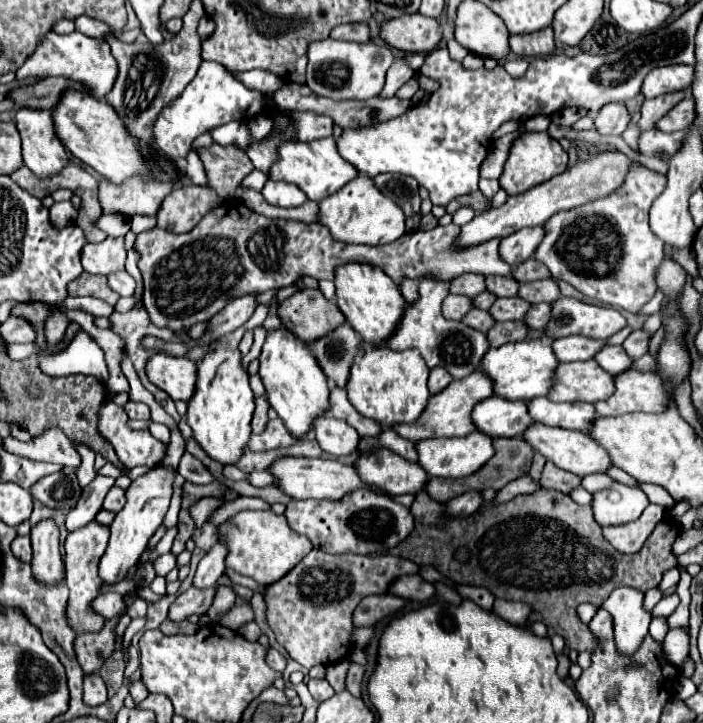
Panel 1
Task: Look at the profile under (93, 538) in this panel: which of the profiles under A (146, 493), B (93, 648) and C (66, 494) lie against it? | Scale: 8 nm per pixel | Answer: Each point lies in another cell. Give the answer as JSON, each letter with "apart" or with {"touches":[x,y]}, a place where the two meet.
{"A":{"touches":[100,559]},"B":{"touches":[94,631]},"C":"apart"}

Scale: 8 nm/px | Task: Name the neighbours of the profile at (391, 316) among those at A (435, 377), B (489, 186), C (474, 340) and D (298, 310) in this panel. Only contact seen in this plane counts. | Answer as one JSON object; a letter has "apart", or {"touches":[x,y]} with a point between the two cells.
{"A":"apart","B":"apart","C":{"touches":[395,326]},"D":{"touches":[340,310]}}

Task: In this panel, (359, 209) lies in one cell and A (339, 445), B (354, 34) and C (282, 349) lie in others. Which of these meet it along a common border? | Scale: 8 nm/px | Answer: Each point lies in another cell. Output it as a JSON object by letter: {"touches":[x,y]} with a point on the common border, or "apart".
{"A":"apart","B":"apart","C":"apart"}

